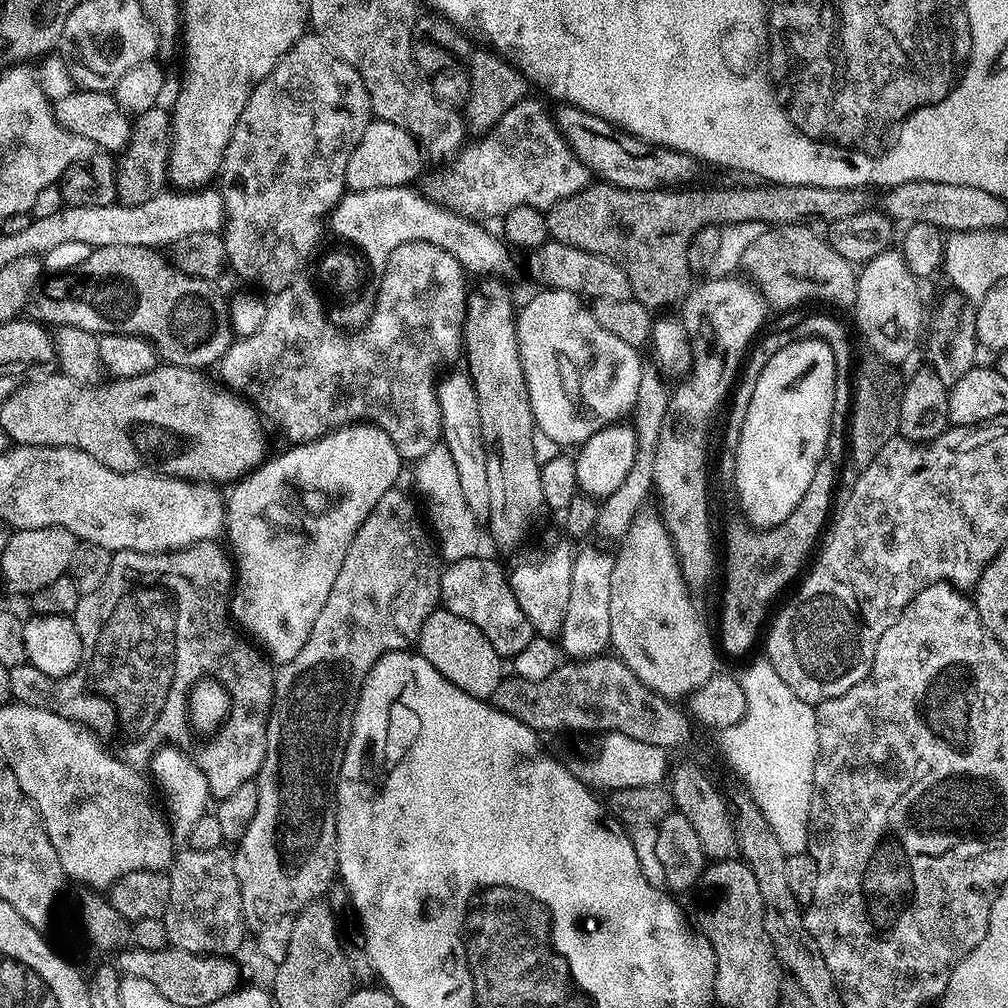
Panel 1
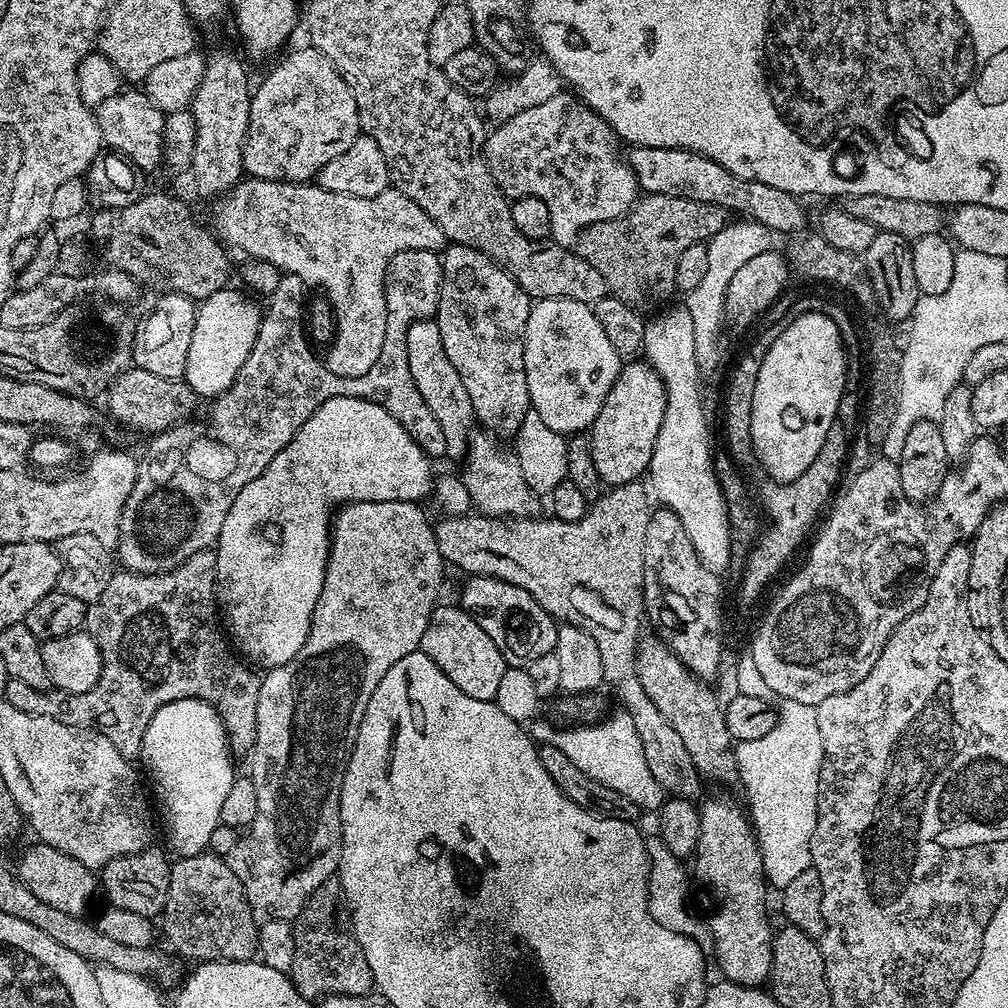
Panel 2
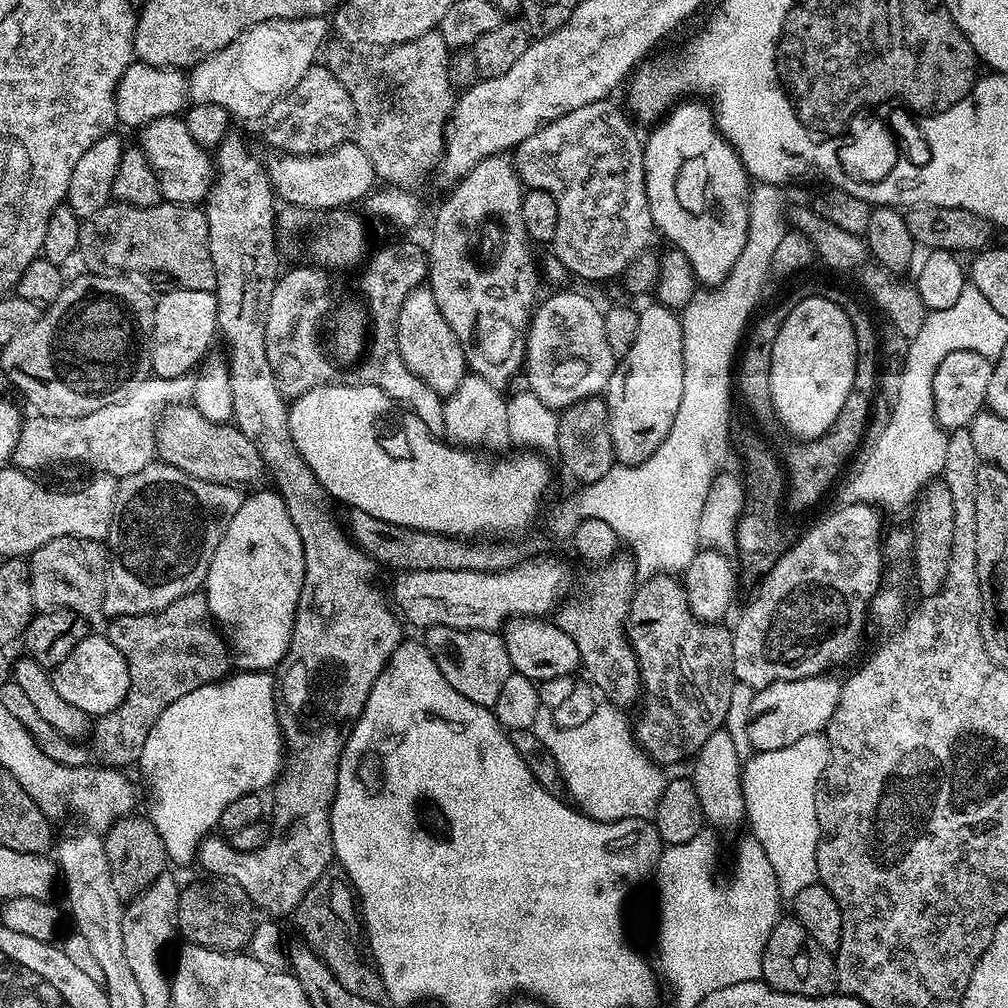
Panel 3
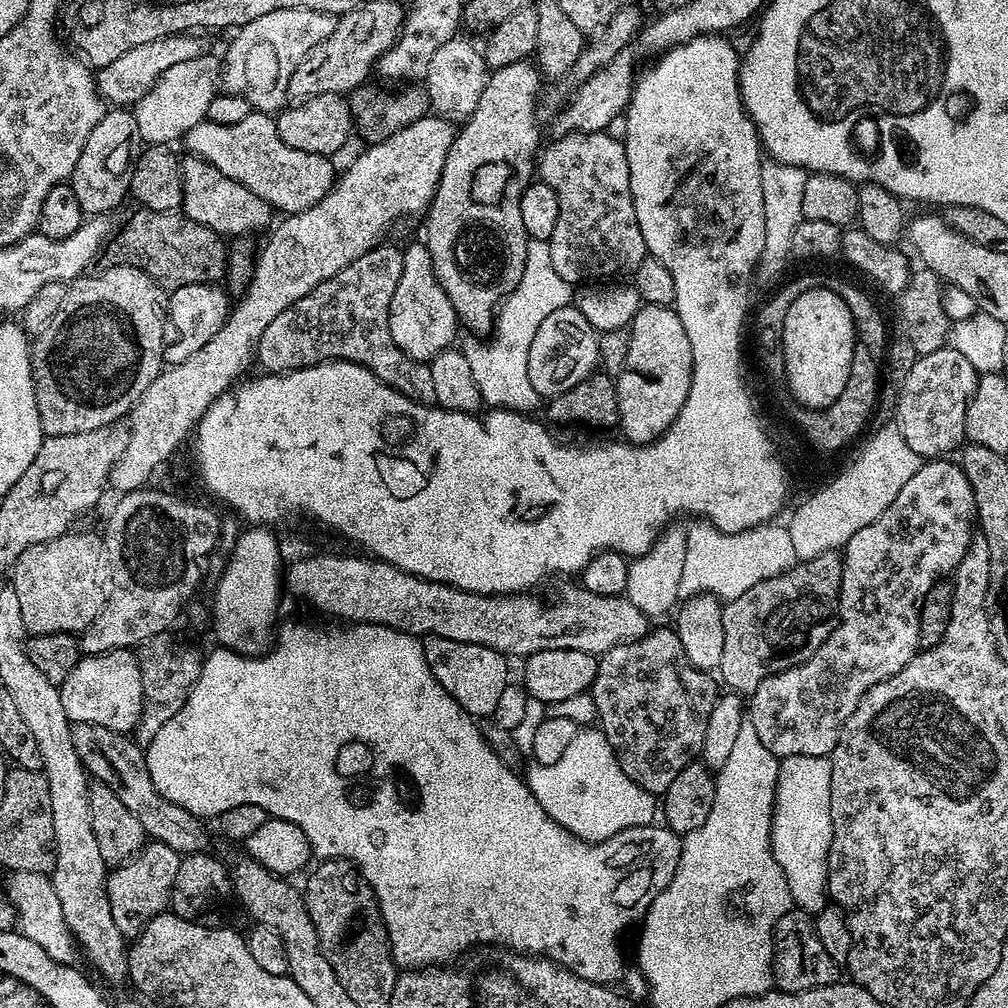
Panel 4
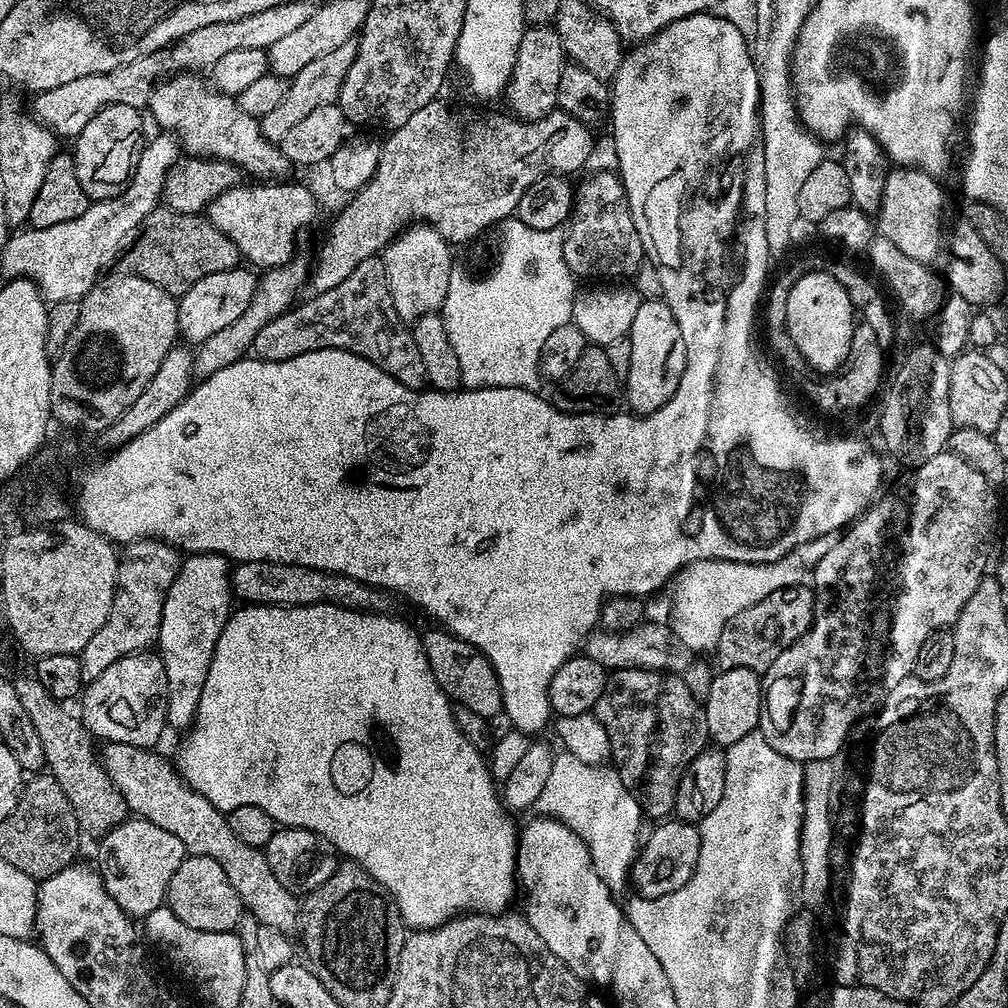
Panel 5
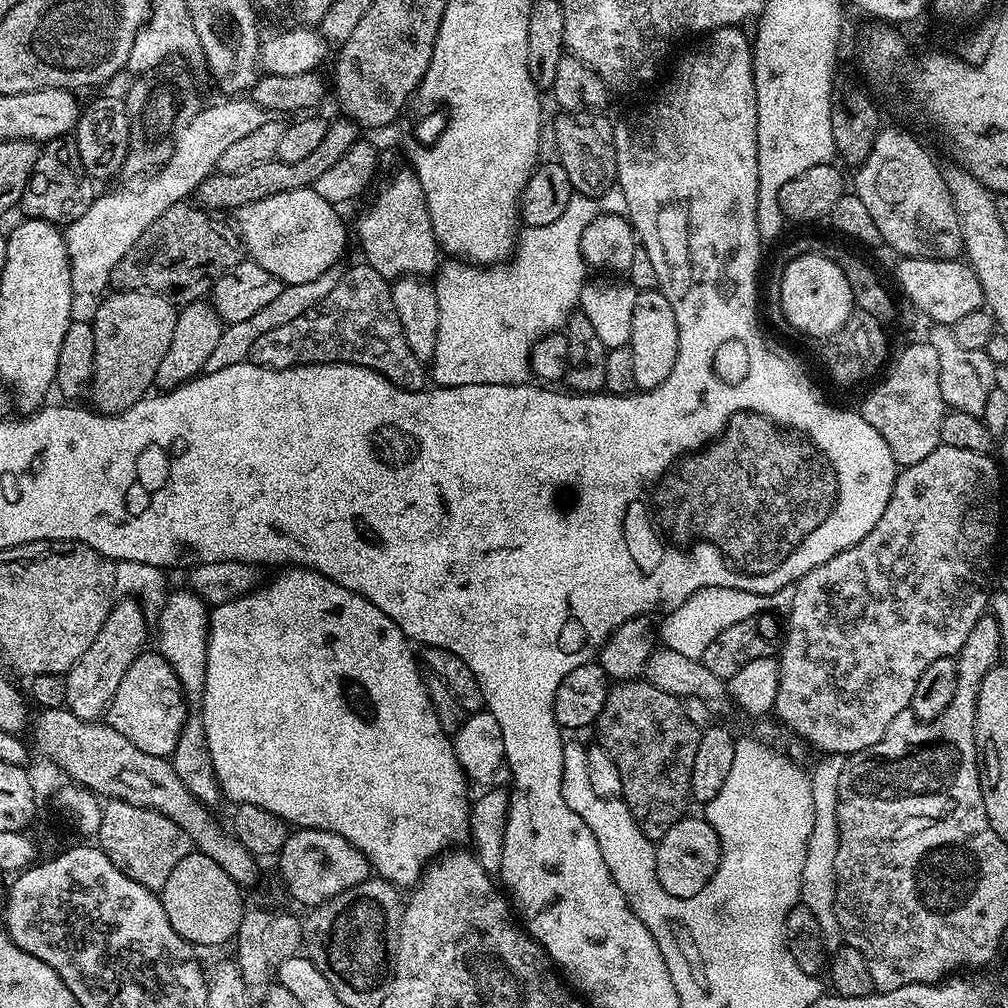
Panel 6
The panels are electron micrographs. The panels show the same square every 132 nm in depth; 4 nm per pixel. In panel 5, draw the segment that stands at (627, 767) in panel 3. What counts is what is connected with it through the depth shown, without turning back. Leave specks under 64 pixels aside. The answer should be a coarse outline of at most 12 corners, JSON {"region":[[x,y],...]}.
{"region":[[561,751],[534,808],[629,887],[646,817],[615,767]]}

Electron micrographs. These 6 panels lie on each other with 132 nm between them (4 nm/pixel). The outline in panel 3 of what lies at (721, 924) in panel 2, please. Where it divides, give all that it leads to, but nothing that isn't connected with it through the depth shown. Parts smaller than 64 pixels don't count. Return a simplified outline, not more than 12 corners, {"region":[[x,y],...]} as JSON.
{"region":[[719,728],[691,761],[713,829],[746,820],[742,753]]}

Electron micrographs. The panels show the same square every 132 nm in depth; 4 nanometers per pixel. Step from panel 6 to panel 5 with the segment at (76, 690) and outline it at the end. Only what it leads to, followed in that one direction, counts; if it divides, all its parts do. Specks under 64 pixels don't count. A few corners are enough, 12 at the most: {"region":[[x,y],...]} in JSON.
{"region":[[133,540],[102,630],[78,654],[85,682],[159,637],[177,549]]}

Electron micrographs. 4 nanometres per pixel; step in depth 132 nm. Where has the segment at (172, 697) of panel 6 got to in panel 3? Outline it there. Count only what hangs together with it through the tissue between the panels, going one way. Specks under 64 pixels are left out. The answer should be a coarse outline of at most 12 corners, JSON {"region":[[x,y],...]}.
{"region":[[89,634],[51,669],[52,685],[90,718],[122,706],[126,658]]}

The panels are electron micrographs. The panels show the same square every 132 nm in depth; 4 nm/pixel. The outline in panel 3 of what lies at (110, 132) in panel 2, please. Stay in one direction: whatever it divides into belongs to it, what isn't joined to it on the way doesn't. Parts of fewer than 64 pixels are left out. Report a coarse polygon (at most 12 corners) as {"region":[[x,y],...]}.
{"region":[[179,115],[139,129],[169,204],[203,205],[214,160]]}

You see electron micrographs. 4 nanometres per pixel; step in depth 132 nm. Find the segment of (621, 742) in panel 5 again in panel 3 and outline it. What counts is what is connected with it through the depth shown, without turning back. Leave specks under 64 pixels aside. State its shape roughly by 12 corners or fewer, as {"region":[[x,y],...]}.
{"region":[[672,574],[628,611],[636,742],[661,766],[724,727],[731,631]]}

